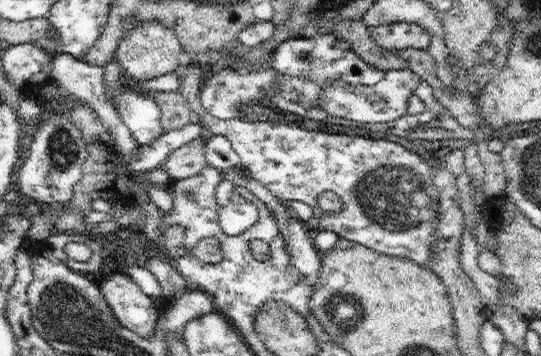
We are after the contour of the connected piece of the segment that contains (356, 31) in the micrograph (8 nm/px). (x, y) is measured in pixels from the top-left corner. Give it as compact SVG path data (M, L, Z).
M342 19L335 24L332 33L341 40L349 41L351 49L364 62L379 68L379 70L387 72L405 68L405 61L402 58L395 58L393 52L389 58L384 56L385 49L376 44L368 32L368 27L360 19Z

